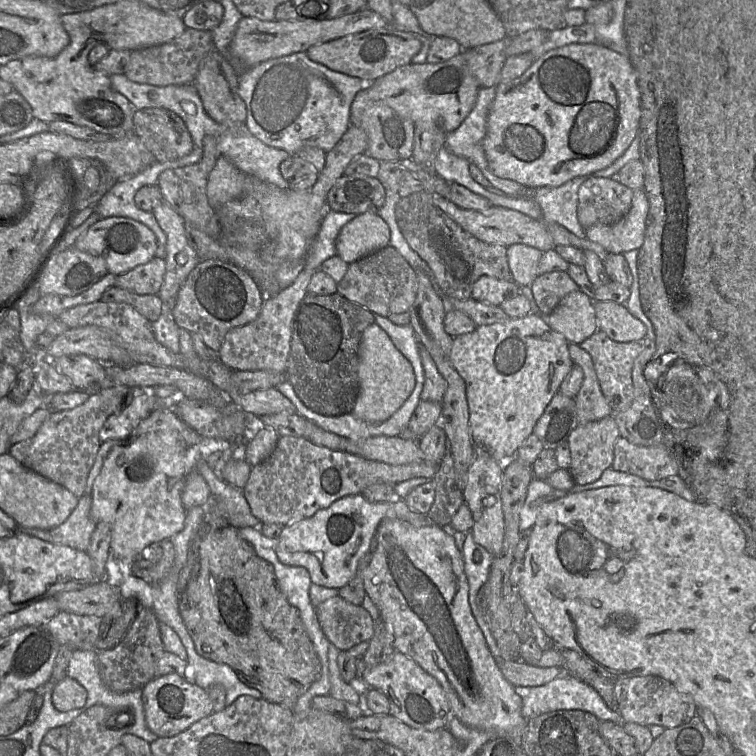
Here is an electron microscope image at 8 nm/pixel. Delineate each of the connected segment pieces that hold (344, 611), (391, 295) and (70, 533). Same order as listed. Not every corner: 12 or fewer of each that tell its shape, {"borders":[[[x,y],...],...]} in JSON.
{"borders":[[[332,597],[315,608],[339,651],[369,642],[375,622],[361,605]],[[392,246],[349,265],[337,292],[388,318],[407,312],[417,274]],[[84,494],[61,525],[24,529],[53,544],[87,551],[97,523]]]}

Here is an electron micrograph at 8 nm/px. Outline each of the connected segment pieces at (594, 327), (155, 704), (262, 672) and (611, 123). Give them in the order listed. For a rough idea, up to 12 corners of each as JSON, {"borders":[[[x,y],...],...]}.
{"borders":[[[566,295],[548,326],[579,345],[598,331],[594,300]],[[175,673],[143,686],[146,724],[174,737],[213,713],[207,691]],[[206,511],[179,573],[197,653],[286,707],[320,660],[273,565]],[[573,43],[496,85],[494,175],[556,187],[639,134],[629,57]]]}

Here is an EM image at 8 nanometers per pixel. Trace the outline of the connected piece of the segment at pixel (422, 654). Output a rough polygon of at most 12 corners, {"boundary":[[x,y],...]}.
{"boundary":[[385,518],[363,572],[451,715],[522,745],[452,535]]}

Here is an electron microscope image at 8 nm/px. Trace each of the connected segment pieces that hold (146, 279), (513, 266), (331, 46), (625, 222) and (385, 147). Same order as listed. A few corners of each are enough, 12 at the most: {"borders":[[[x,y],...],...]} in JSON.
{"borders":[[[154,257],[118,275],[115,286],[158,295],[165,259]],[[525,244],[507,247],[514,283],[529,287],[543,252]],[[393,24],[312,46],[311,61],[367,84],[422,46]],[[644,189],[620,221],[593,225],[587,239],[609,254],[639,250],[649,212]],[[360,90],[350,125],[368,137],[364,154],[410,159],[415,124]]]}

